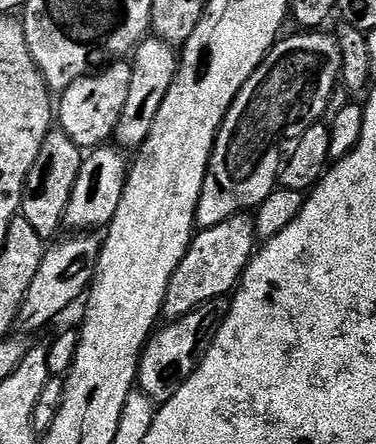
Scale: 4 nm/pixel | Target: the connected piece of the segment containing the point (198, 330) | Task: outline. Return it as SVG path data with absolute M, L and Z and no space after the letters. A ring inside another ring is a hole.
M206 305L196 307L181 319L166 322L160 329L154 330L149 336L149 342L141 350L141 357L137 360L137 382L140 394L153 400L154 404L166 403L191 377L197 368L201 357L213 343L213 337L219 326L219 311L216 306Z

